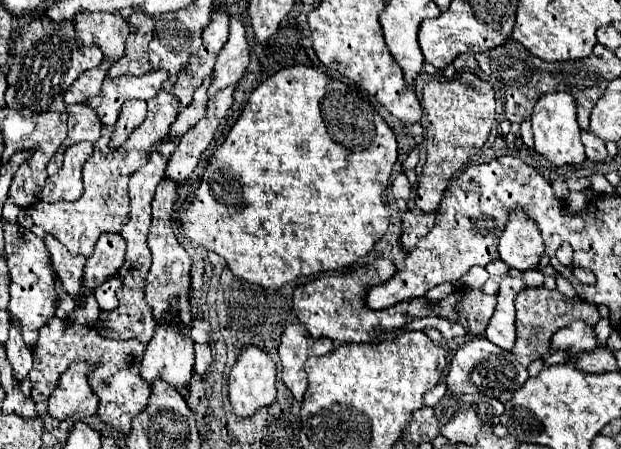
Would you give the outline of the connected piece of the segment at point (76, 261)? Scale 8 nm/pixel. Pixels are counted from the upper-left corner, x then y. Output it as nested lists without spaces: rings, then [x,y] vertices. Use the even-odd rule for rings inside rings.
[[[51,234],[45,236],[45,246],[49,248],[49,252],[51,252],[51,256],[53,256],[53,266],[55,266],[57,276],[59,276],[61,282],[63,282],[63,290],[65,290],[71,298],[79,300],[79,290],[81,290],[81,278],[83,278],[85,258],[83,258],[83,256],[77,256],[77,258],[71,256],[69,250],[67,250],[61,242],[53,240]]]

